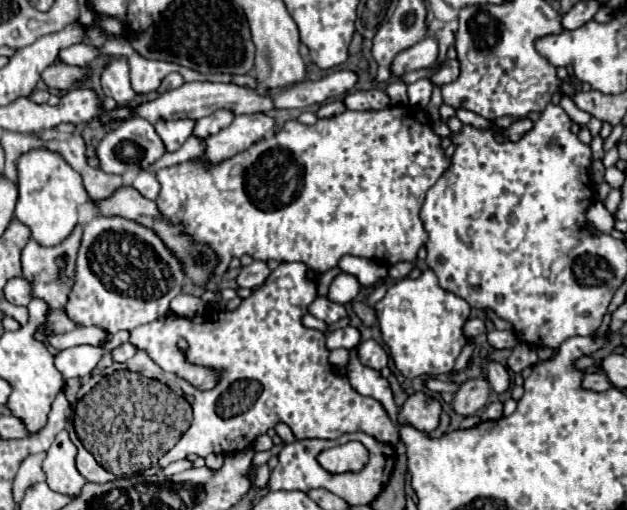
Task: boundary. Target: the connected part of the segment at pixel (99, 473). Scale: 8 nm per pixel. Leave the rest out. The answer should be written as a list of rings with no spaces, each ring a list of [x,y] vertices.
[[[69,423],[68,430],[70,439],[77,449],[79,449],[79,453],[77,453],[77,469],[79,469],[79,473],[81,473],[87,481],[93,481],[93,483],[107,483],[107,481],[115,480],[115,475],[109,473],[109,471],[105,471],[105,469],[95,461],[95,457],[83,447],[71,423]]]

